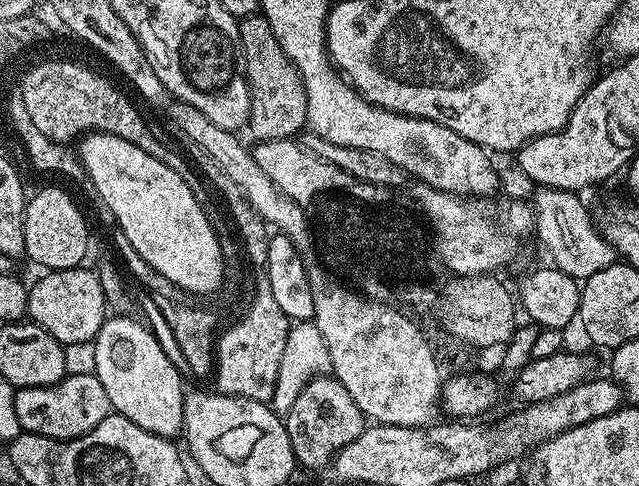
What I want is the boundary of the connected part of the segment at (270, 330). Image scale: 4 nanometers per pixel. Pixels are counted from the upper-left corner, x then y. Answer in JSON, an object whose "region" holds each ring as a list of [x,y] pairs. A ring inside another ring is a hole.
{"region":[[[264,277],[258,279],[257,292],[254,293],[245,316],[235,320],[225,332],[222,330],[216,340],[215,390],[218,395],[234,395],[251,401],[269,403],[275,393],[275,381],[279,377],[279,361],[283,361],[283,348],[287,346],[287,333],[291,321],[285,316],[283,309],[279,309],[275,297],[271,297],[271,285],[268,279]]]}

